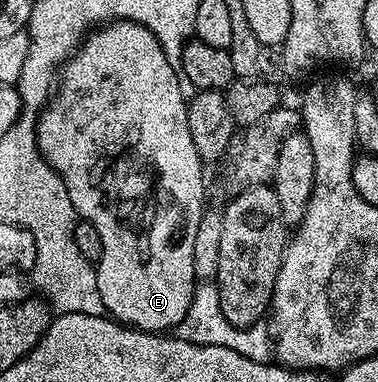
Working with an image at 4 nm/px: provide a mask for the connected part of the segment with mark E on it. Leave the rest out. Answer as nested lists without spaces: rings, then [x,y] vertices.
[[[117,20],[88,32],[75,55],[67,57],[61,68],[57,91],[52,95],[47,107],[40,112],[39,123],[35,125],[35,138],[39,141],[39,151],[65,182],[76,213],[82,219],[93,222],[93,226],[97,226],[97,234],[101,234],[103,253],[97,261],[95,277],[97,290],[101,290],[101,302],[105,302],[105,313],[109,314],[112,320],[117,320],[128,328],[137,328],[141,332],[167,334],[176,329],[181,318],[185,318],[185,314],[188,313],[197,287],[193,266],[193,244],[197,242],[197,226],[205,211],[205,203],[203,204],[205,165],[197,154],[197,146],[193,146],[193,134],[189,134],[187,100],[183,89],[179,86],[179,77],[180,73],[171,64],[171,59],[165,54],[161,42],[148,25],[138,24],[132,20]]]

